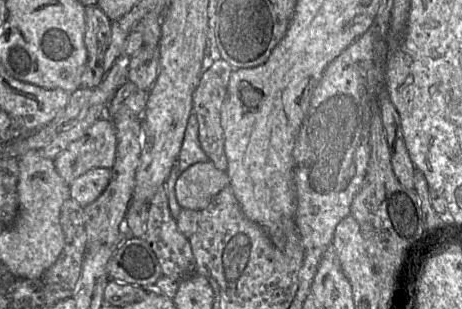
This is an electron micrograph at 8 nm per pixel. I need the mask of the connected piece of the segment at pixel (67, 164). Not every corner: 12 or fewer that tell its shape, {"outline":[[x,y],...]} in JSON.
{"outline":[[97,119],[56,155],[67,184],[92,168],[111,169],[113,122]]}

